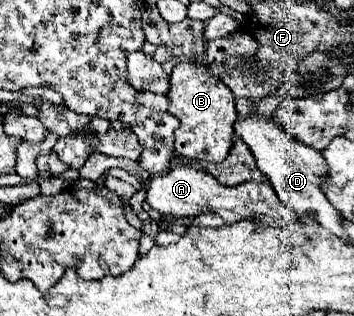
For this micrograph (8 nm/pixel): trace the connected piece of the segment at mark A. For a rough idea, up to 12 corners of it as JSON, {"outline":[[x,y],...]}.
{"outline":[[183,163],[145,181],[163,215],[297,221],[269,183],[223,187]]}

